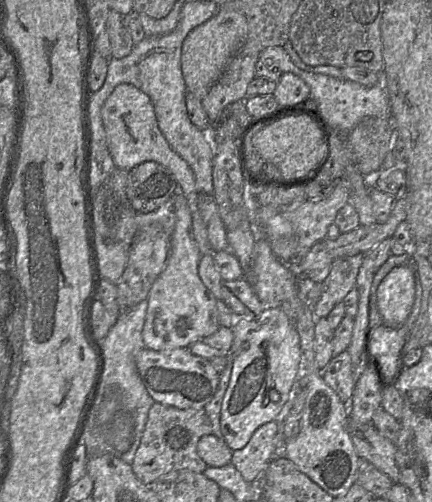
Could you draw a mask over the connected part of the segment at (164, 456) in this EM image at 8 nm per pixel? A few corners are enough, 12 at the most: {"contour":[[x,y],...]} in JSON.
{"contour":[[155,402],[131,465],[151,485],[176,470],[203,473],[204,408]]}

